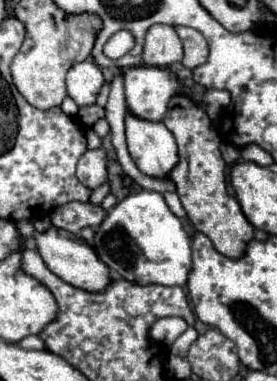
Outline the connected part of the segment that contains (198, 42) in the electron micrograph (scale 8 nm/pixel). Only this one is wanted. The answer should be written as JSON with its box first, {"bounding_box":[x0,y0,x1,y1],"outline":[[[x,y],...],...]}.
{"bounding_box":[176,27,208,69],"outline":[[[176,27],[176,33],[184,45],[182,65],[188,69],[204,65],[208,59],[208,43],[202,37],[202,33],[192,27]]]}

